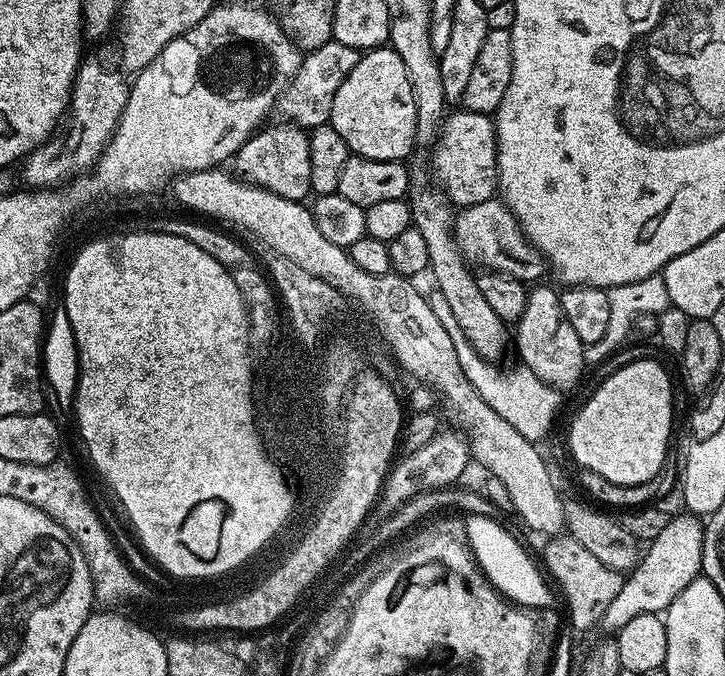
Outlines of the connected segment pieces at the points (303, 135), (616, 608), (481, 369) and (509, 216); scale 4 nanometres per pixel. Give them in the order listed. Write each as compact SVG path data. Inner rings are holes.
M291 122L279 123L273 128L261 127L236 151L235 171L239 179L249 184L256 184L287 200L303 201L304 195L312 192L308 132Z
M681 514L673 516L659 534L648 545L646 551L639 557L638 563L627 573L620 591L615 595L605 610L602 619L611 630L618 630L630 622L630 618L638 618L638 614L651 612L663 613L701 575L702 550L704 549L704 524L696 514Z
M435 290L427 293L428 305L434 310L434 315L442 326L446 326L446 334L454 341L454 350L458 350L458 362L462 362L462 370L466 378L478 390L482 402L498 414L498 418L506 418L522 438L533 442L540 442L540 439L552 428L552 423L556 420L556 411L560 408L560 400L557 389L551 388L542 378L538 378L526 367L516 366L513 372L502 372L495 363L486 361L468 345L468 339L462 334L458 322L454 322L454 314L450 310L450 305L446 303L446 298Z
M493 198L478 202L469 208L460 208L454 216L454 239L461 255L468 262L476 260L475 267L489 272L501 272L515 280L531 282L546 272L546 261L532 243L525 238L520 223L508 205Z

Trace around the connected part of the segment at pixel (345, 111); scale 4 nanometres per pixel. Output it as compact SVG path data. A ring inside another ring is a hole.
M390 46L365 51L360 61L346 74L342 86L338 86L338 94L334 94L331 124L338 134L342 134L349 153L365 156L371 160L407 161L412 152L412 144L416 139L416 99L410 86L410 78L406 74L406 65L402 58Z

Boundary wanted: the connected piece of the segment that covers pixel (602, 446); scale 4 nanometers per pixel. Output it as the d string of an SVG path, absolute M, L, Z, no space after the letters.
M641 358L632 364L626 365L624 368L615 369L607 378L606 382L595 385L592 397L585 402L580 408L580 413L572 420L572 429L568 432L568 448L572 451L572 456L581 465L581 469L593 472L594 474L602 474L602 478L606 478L615 484L622 486L634 486L646 482L650 478L654 478L654 474L658 474L658 470L665 467L668 456L668 439L672 436L672 380L668 377L668 372L656 360L647 360Z

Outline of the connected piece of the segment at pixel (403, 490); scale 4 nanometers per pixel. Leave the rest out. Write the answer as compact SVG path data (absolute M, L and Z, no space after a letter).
M437 431L436 436L430 438L426 446L422 446L422 450L401 455L401 460L397 459L391 465L378 499L378 508L381 508L382 513L396 512L416 495L439 488L451 488L459 481L462 469L468 465L470 453L467 439L459 431L456 432Z

